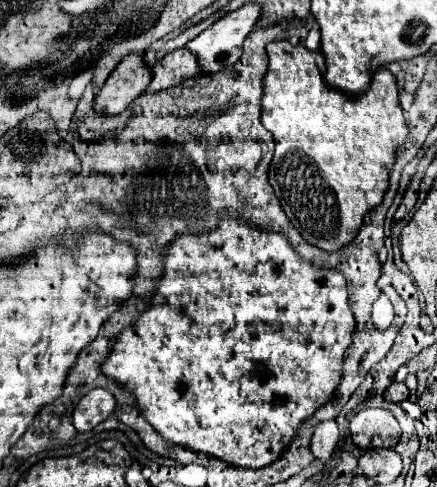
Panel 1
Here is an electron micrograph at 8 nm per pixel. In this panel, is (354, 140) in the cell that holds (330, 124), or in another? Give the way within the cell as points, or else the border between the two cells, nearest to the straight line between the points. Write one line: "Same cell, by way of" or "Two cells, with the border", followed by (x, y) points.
Same cell, by way of (348, 123)

